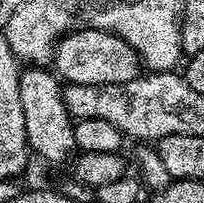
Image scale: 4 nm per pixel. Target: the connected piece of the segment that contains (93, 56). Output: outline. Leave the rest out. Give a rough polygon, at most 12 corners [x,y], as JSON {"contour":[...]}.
{"contour":[[106,30],[58,39],[63,83],[115,86],[143,73],[142,59]]}

